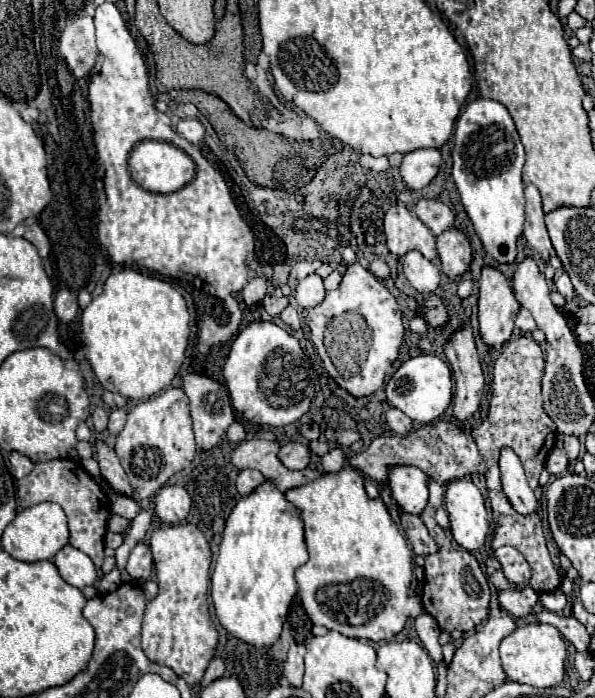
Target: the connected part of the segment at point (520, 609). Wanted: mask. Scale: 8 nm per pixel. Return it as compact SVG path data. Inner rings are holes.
M526 586L524 590L520 590L520 588L500 590L498 602L508 614L512 614L516 618L524 618L530 614L532 606L538 602L538 592L534 592L530 586Z

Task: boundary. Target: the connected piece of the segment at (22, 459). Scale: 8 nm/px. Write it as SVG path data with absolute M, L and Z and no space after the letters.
M12 452L9 461L9 471L15 479L20 479L26 476L26 474L30 474L32 468L34 468L34 464L30 462L30 458L28 458L28 456L22 456L20 452Z

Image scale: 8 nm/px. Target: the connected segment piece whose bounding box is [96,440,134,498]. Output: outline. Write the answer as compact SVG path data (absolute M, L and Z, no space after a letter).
M96 442L96 460L100 464L100 472L104 476L104 480L110 484L110 488L122 496L134 496L132 484L116 456L116 452L112 448L108 448L104 442Z

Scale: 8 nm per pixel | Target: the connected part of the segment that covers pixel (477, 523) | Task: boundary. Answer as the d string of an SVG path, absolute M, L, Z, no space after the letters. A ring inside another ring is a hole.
M468 478L450 482L446 486L444 506L450 514L454 540L468 552L484 548L490 523L484 508L484 496L474 482Z

